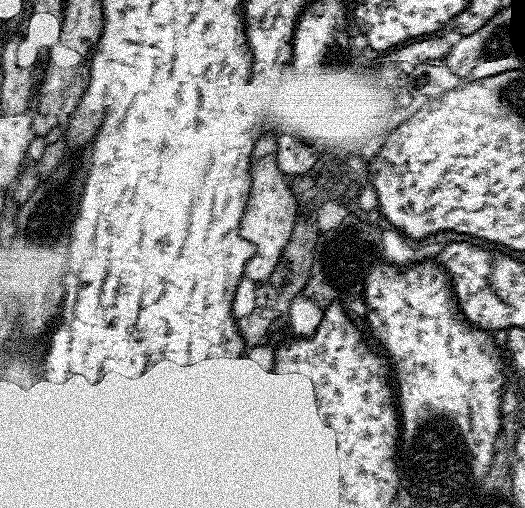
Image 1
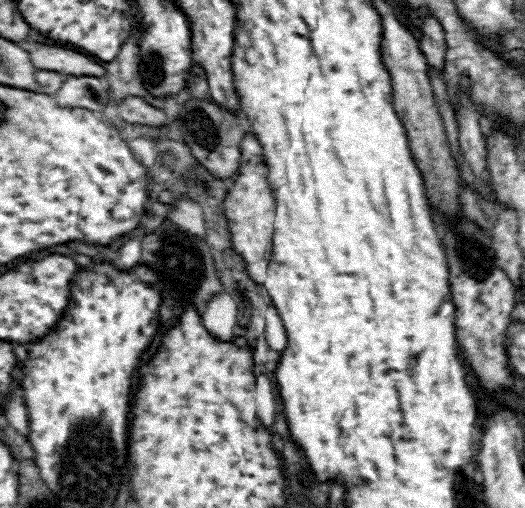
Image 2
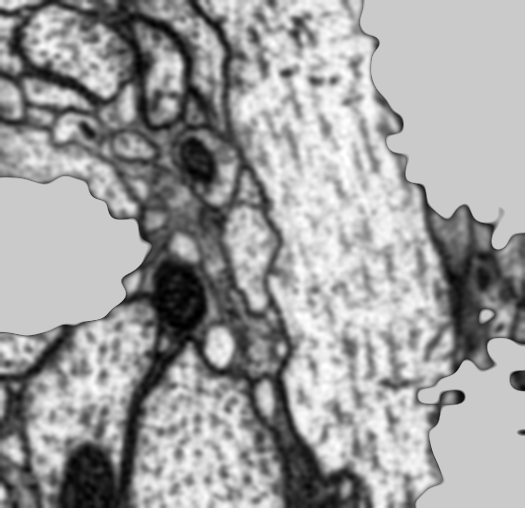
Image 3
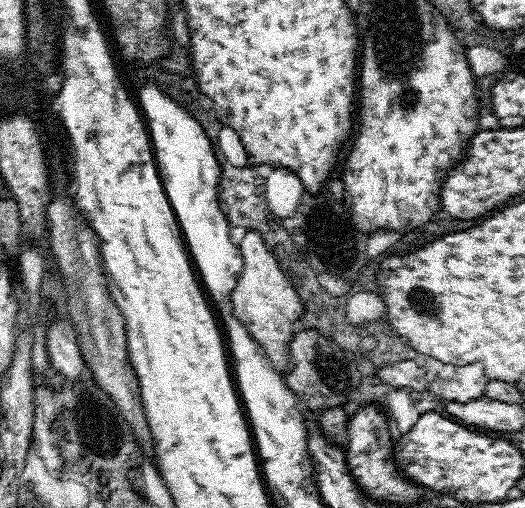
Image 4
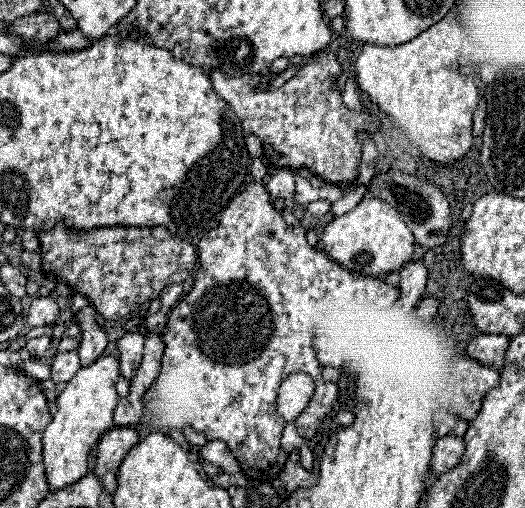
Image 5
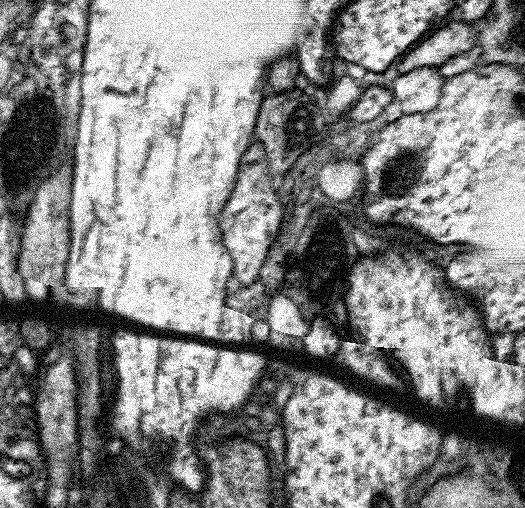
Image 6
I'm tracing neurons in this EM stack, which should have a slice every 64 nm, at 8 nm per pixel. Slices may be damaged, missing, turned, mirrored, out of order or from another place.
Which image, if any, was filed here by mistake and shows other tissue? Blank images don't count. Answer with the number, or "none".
5

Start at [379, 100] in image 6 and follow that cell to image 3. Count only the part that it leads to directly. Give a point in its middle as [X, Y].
[131, 147]

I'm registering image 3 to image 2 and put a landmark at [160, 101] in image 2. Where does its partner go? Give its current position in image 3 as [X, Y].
[157, 139]

